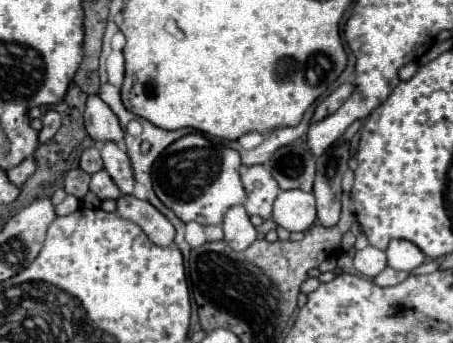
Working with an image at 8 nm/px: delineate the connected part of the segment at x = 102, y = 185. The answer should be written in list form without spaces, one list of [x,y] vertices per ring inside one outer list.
[[[101,169],[99,173],[93,173],[91,177],[91,191],[103,201],[103,199],[117,199],[121,195],[119,187],[113,183],[113,179],[109,177],[109,173],[105,169]]]

